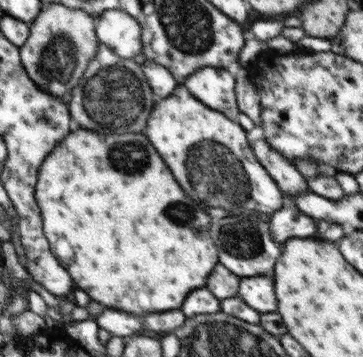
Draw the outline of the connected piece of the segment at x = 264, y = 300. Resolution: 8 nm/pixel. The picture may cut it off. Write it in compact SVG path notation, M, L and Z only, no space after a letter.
M267 275L241 278L237 295L260 314L277 310L273 280Z

